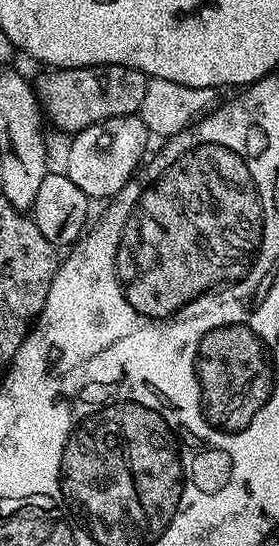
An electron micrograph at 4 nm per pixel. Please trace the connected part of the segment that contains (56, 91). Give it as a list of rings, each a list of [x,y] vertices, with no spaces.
[[[98,64],[95,68],[46,70],[36,80],[38,103],[45,119],[62,132],[73,134],[108,118],[132,116],[141,110],[147,77],[140,70],[119,64]]]

